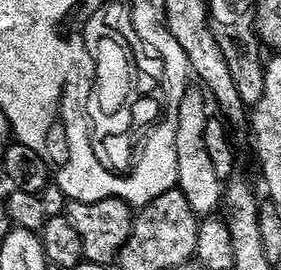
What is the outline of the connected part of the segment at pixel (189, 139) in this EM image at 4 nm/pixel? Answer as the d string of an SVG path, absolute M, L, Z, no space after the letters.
M195 87L184 89L182 102L178 106L178 130L174 134L174 154L178 154L176 187L182 194L186 194L186 202L190 202L197 217L203 218L221 207L225 185L218 178L218 174L214 174L214 165L210 163L210 153L206 150L204 135L210 115L210 100L199 87Z

